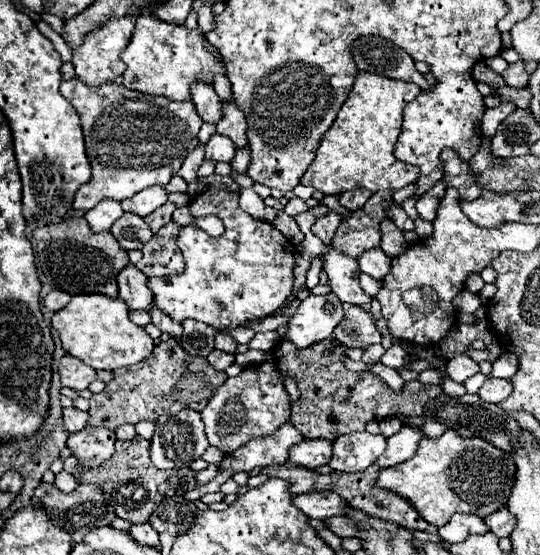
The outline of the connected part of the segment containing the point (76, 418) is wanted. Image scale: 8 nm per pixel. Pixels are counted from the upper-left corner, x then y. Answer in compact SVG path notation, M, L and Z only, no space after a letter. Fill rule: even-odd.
M71 406L71 408L65 408L65 410L63 410L63 420L65 420L65 428L67 428L69 432L77 432L77 430L81 430L81 428L87 426L87 422L89 422L89 412Z

